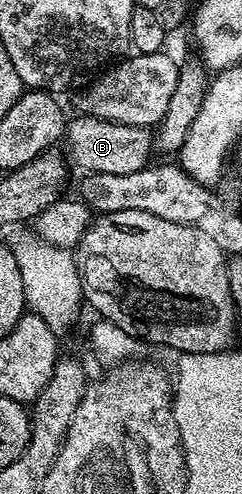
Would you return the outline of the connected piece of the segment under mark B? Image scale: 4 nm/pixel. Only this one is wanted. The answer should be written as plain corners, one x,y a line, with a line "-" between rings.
83,114
76,116
67,123
64,135
64,146
68,148
66,154
74,166
76,164
88,174
129,174
149,165
154,148
154,136
149,127
112,123

